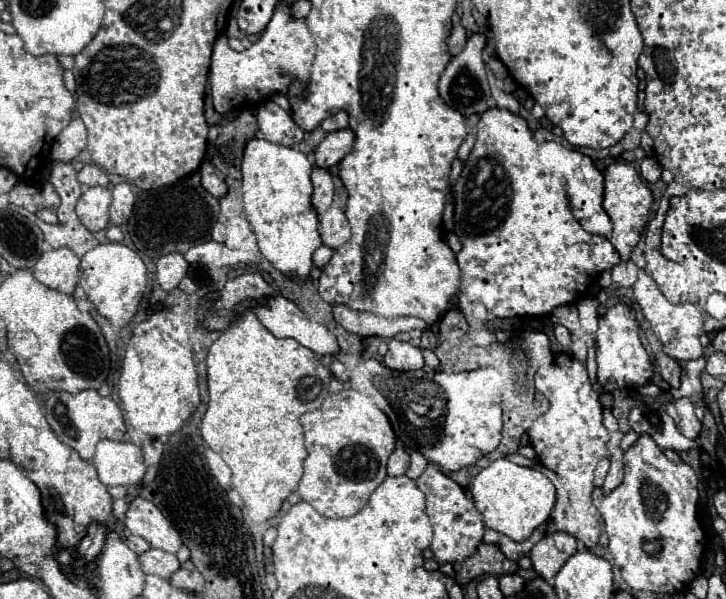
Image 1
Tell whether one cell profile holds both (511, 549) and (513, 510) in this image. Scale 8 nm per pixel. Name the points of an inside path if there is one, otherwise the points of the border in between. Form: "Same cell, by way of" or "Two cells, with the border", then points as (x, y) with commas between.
Two cells, with the border (488, 528), (507, 535), (513, 541), (521, 542), (526, 541), (536, 528), (545, 524)

